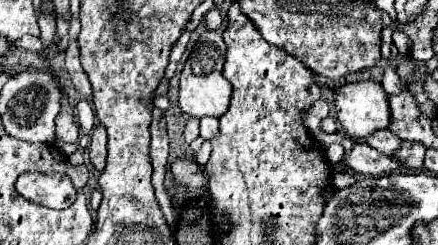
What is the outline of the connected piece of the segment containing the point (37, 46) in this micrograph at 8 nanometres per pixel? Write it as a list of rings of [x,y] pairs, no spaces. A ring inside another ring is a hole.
[[[31,35],[23,36],[23,38],[16,42],[16,46],[31,52],[39,52],[43,50],[43,44],[40,38]]]

